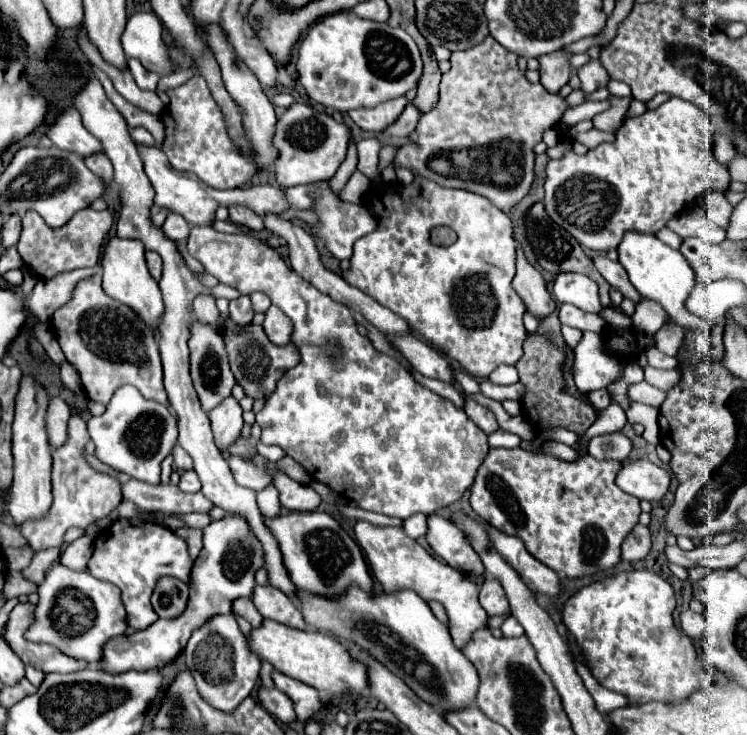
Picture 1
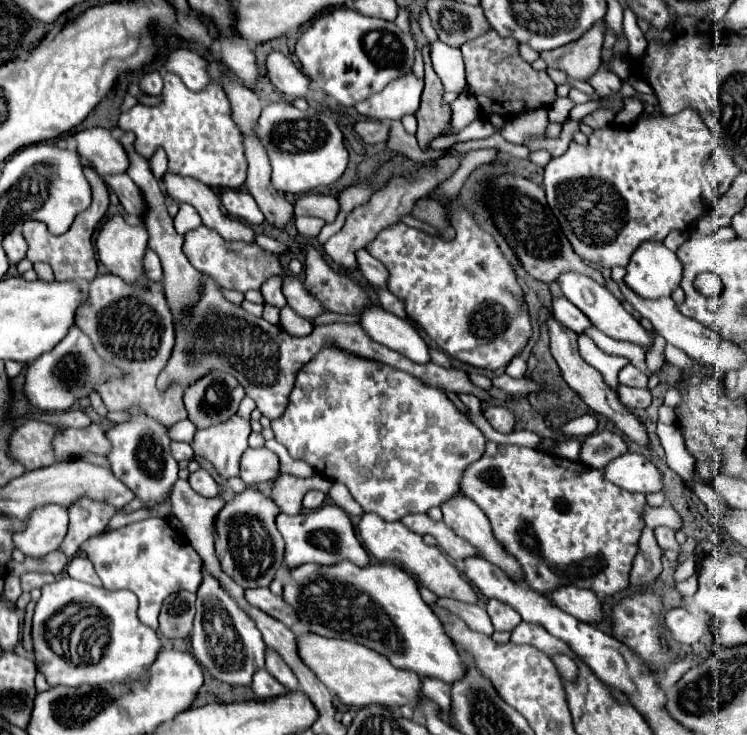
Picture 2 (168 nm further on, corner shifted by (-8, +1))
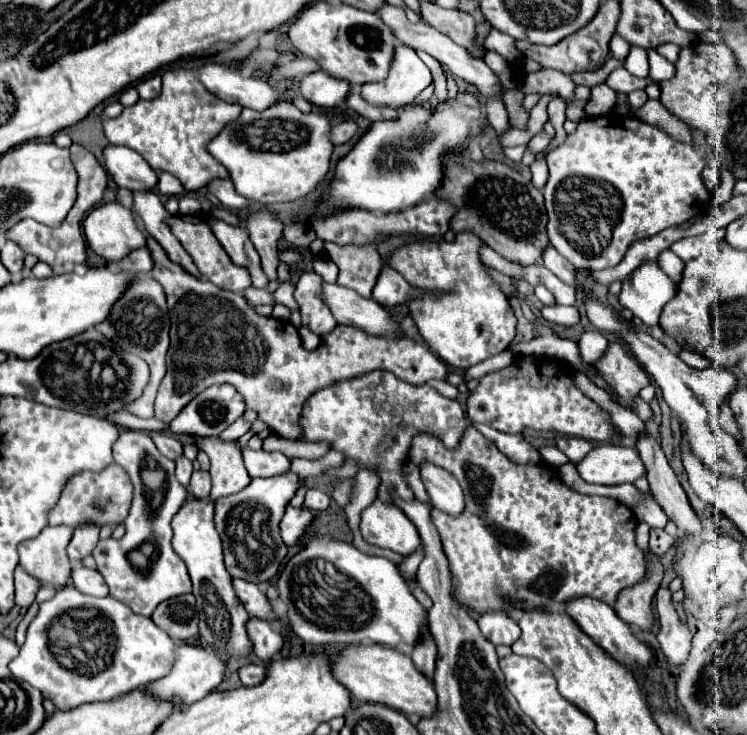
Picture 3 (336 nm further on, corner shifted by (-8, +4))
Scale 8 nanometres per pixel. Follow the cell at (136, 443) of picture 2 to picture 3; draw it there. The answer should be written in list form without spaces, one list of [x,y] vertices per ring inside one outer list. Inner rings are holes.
[[[123,431],[113,445],[113,461],[119,463],[133,483],[133,505],[125,519],[127,533],[121,539],[101,539],[93,549],[97,571],[109,585],[109,595],[123,601],[135,613],[151,617],[155,607],[171,597],[191,591],[187,565],[171,547],[171,519],[183,505],[187,489],[175,479],[175,461],[163,457],[147,433]],[[145,457],[157,463],[157,469],[145,465]]]

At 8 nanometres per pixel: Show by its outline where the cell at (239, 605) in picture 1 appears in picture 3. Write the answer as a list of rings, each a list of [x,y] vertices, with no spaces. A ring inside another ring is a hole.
[[[179,457],[177,461],[177,469],[175,469],[175,475],[177,475],[177,481],[183,485],[183,487],[189,487],[189,479],[191,479],[191,471],[193,471],[193,465],[187,457]]]

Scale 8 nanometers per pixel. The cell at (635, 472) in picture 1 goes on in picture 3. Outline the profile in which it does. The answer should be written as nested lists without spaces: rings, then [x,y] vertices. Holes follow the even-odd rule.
[[[603,443],[597,445],[579,465],[577,471],[583,481],[599,485],[633,483],[645,477],[645,465],[633,447]]]

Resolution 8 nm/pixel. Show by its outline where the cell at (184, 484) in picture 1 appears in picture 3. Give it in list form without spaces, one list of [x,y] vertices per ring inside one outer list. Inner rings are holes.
[[[193,471],[189,491],[193,495],[197,495],[199,499],[207,499],[209,493],[211,493],[211,477],[209,477],[209,473],[207,471]]]

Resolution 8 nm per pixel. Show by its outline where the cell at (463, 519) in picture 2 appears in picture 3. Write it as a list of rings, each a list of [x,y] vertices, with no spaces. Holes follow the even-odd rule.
[[[429,463],[421,467],[421,481],[425,483],[435,509],[441,509],[447,515],[463,513],[465,495],[463,495],[461,485],[451,473]]]

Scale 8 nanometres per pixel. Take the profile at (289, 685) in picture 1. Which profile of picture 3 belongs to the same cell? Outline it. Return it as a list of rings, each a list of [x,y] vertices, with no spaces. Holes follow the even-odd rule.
[[[253,617],[247,623],[247,631],[249,631],[249,637],[251,637],[253,645],[255,645],[255,655],[261,661],[271,663],[275,659],[275,655],[281,653],[283,637],[279,633],[275,633],[267,621],[261,621],[261,619]]]

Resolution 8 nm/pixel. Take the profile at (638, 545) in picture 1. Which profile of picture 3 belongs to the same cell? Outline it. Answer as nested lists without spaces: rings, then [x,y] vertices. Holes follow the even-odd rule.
[[[653,553],[647,555],[645,563],[647,563],[647,577],[643,577],[635,585],[623,589],[623,593],[619,593],[619,599],[613,607],[615,613],[623,621],[637,625],[641,629],[649,629],[653,625],[651,601],[663,579],[663,565],[657,555],[653,555]]]

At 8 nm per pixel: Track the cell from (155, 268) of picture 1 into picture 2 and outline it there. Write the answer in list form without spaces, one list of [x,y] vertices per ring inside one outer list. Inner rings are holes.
[[[147,250],[145,252],[145,258],[143,258],[143,274],[145,274],[147,280],[153,280],[153,282],[159,282],[163,278],[159,256],[153,250]]]

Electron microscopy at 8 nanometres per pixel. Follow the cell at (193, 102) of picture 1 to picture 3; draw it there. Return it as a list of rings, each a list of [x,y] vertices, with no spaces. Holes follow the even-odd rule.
[[[177,67],[163,73],[163,91],[159,97],[125,107],[115,119],[103,119],[103,129],[109,143],[137,151],[155,171],[167,171],[175,175],[187,191],[197,191],[213,179],[227,179],[227,169],[207,153],[207,141],[211,141],[227,121],[235,121],[241,111],[241,105],[221,101],[199,85],[191,69]]]

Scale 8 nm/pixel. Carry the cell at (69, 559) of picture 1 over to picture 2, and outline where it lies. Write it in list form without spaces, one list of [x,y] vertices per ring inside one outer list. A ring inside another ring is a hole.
[[[75,556],[69,566],[67,566],[67,574],[75,580],[81,580],[81,582],[87,582],[87,584],[93,584],[93,586],[101,586],[101,580],[99,576],[95,574],[93,570],[93,564],[89,558],[79,558]]]

